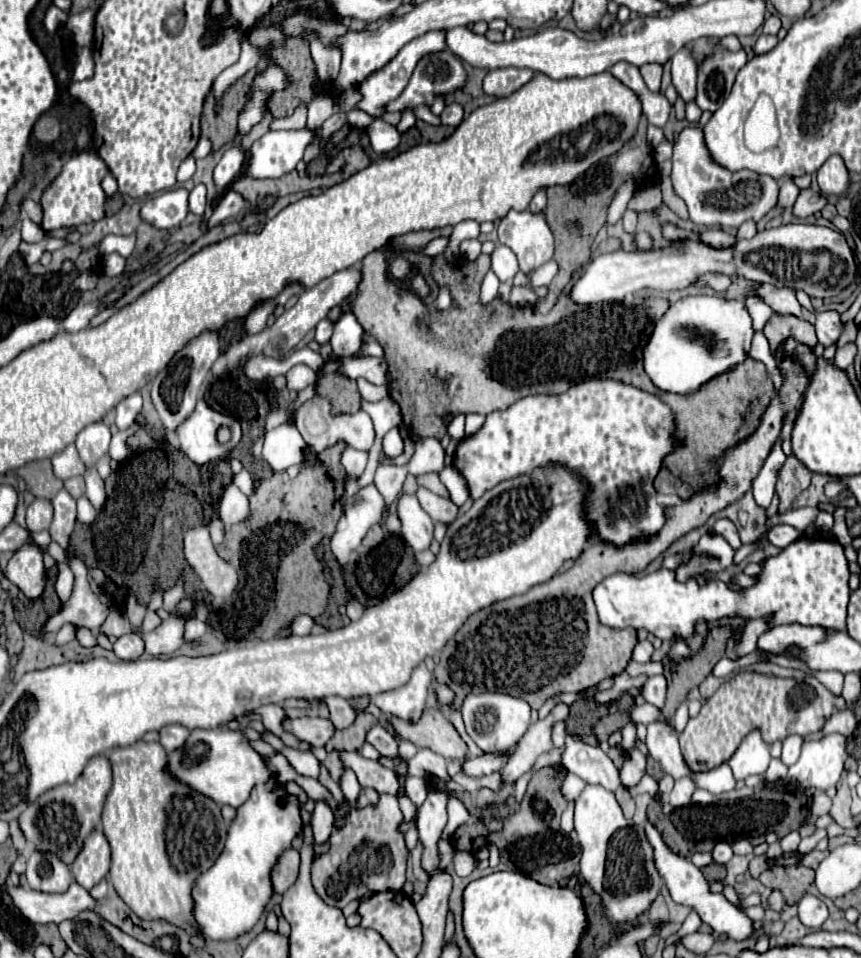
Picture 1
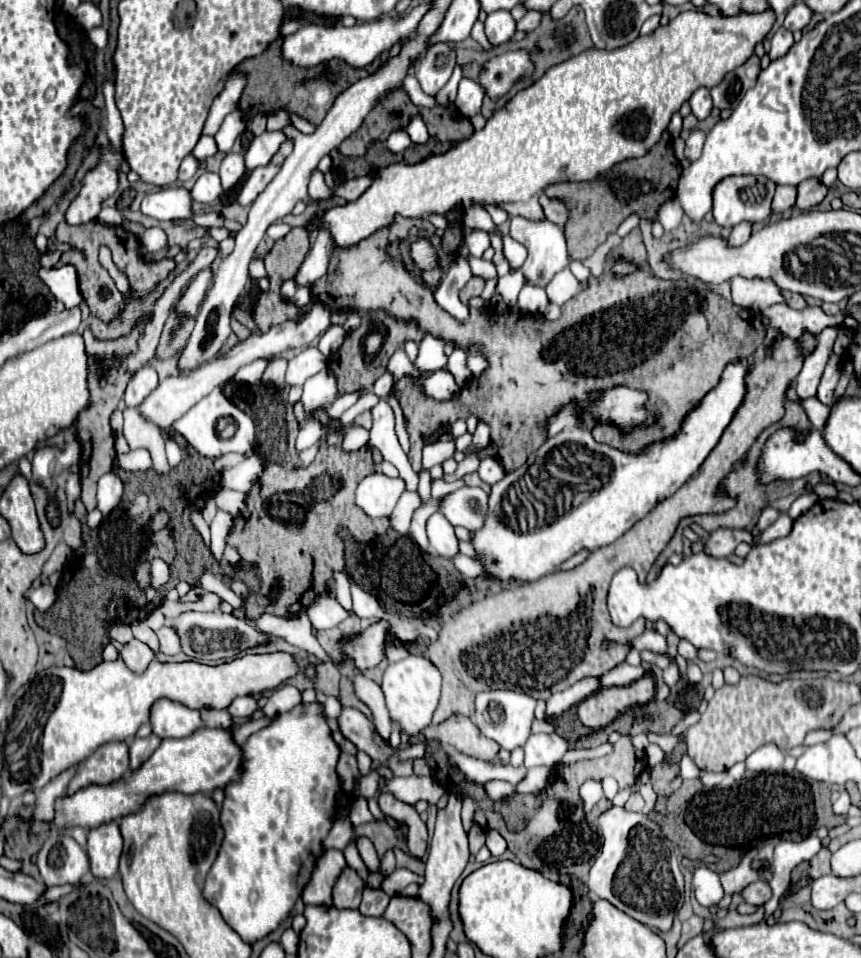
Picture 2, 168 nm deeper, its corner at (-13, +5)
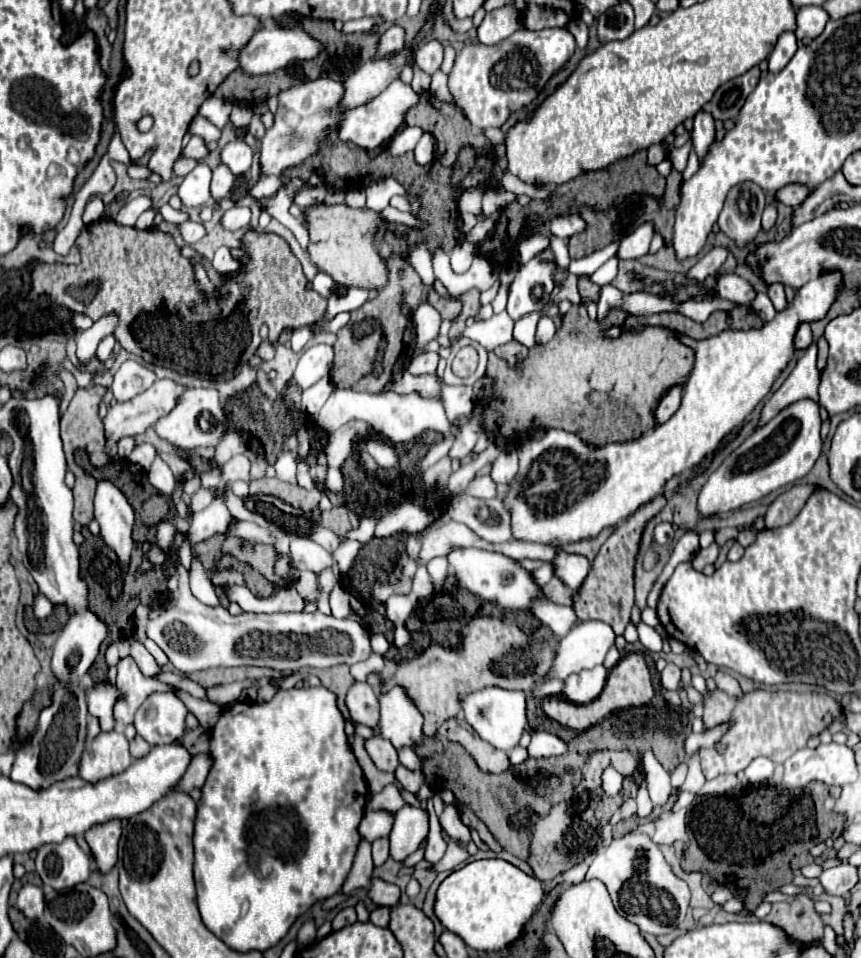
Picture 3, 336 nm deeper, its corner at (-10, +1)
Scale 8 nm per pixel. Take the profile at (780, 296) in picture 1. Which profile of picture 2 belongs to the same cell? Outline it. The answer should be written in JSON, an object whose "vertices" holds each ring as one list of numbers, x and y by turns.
{"vertices":[[742,278,732,280,732,300,736,306,750,310,764,310,772,304,786,304,782,290,770,278]]}

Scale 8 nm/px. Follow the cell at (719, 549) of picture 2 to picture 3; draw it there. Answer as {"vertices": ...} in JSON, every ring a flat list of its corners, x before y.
{"vertices":[[711,544,709,548,701,548,693,558,691,558,691,566,695,570,703,570,707,564,713,564,719,556,719,546,717,544]]}

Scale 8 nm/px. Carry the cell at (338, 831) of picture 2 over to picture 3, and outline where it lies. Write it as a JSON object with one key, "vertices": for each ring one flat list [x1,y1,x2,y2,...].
{"vertices":[[367,810,359,824,359,834,367,838,367,842,389,836,393,826,393,816,395,814,389,810]]}

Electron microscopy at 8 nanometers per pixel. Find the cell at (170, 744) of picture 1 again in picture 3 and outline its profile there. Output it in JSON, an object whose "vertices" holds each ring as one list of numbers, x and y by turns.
{"vertices":[[153,692,135,712,137,734,149,744,171,744,185,734,185,704,173,692]]}

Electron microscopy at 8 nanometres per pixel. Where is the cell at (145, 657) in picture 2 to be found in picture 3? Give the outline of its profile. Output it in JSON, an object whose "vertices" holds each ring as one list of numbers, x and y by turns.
{"vertices":[[123,658,117,664,117,668,119,668,119,674,117,674,115,686,119,690,119,702,115,702,113,718,115,718,117,728,123,728,133,722,135,710,151,692,163,692,171,688,153,678,143,676,133,658]]}

